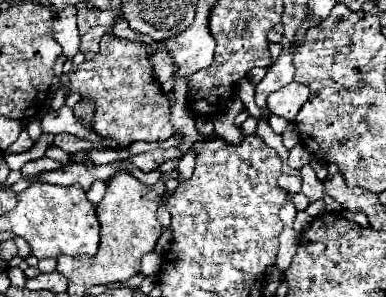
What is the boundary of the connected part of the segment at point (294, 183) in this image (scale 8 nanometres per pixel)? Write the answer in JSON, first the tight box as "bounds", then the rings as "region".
{"bounds":[279,174,301,194],"region":[[[281,174],[279,176],[279,186],[283,190],[287,190],[289,194],[295,194],[301,188],[301,178],[299,176],[289,176],[289,174]]]}

